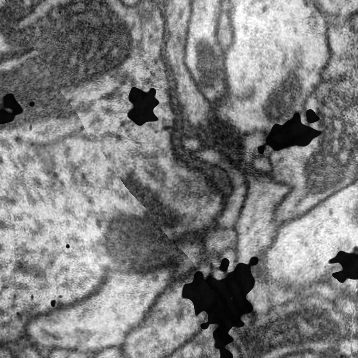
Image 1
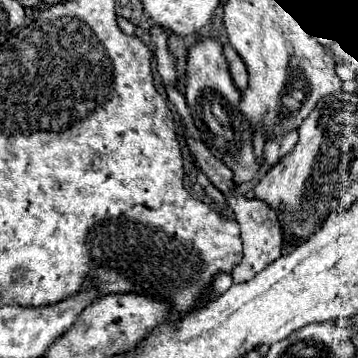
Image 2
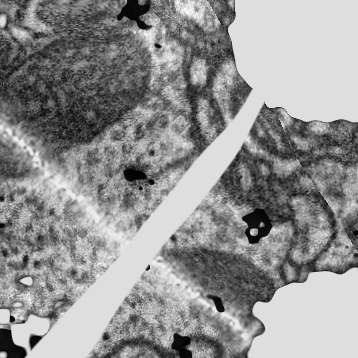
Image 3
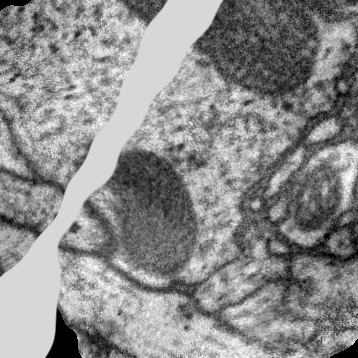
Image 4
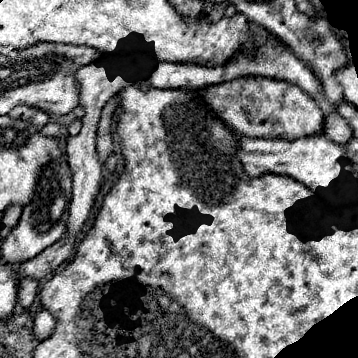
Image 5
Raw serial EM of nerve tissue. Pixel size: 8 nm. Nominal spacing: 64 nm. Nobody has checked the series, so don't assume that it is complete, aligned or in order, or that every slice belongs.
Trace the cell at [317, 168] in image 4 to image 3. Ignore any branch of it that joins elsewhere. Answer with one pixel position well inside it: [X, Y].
[266, 114]

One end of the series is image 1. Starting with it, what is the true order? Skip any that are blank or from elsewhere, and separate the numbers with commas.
1, 5, 2, 4, 3

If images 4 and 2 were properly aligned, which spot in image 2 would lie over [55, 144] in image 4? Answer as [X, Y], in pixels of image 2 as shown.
[70, 275]

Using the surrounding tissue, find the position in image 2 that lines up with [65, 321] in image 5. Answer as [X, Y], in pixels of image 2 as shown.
[104, 35]

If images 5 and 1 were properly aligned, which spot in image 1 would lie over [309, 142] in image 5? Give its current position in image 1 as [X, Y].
[112, 337]

